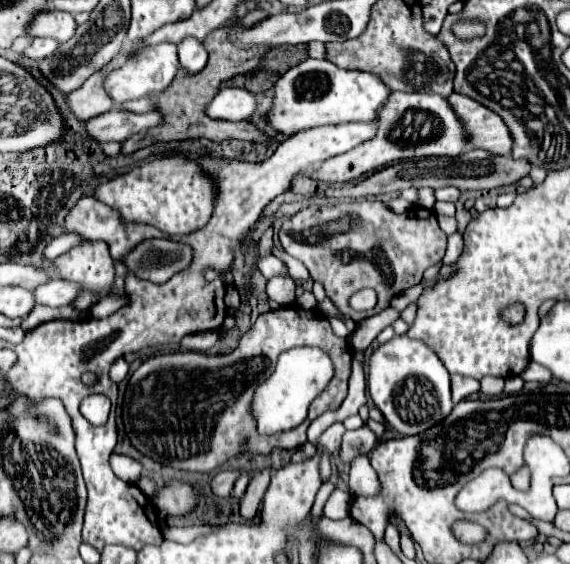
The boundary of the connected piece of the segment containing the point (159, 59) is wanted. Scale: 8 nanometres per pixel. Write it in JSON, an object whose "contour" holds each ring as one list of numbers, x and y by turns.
{"contour":[[151,46,151,50,143,50,143,54,139,54,139,58,131,62,131,66,123,66,123,70,115,70,107,76,107,92,111,94,113,102,121,106,125,102,139,100,143,96,165,92,175,82,177,72,179,72,177,48,175,46]]}

